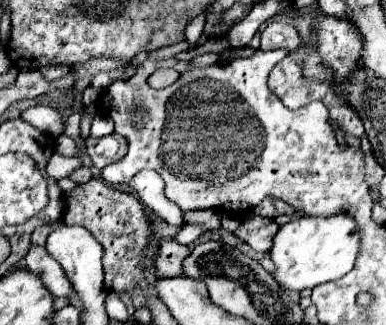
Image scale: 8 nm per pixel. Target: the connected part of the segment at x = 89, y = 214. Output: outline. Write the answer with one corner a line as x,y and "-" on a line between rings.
91,178
87,184
75,186
69,194
65,194
67,210
63,216
65,224
87,228
95,240
103,246
103,270
105,270
105,288
109,292
125,292
133,290
139,280
145,276
141,258
145,256
149,224
143,214
141,202
127,192
111,188
111,184

